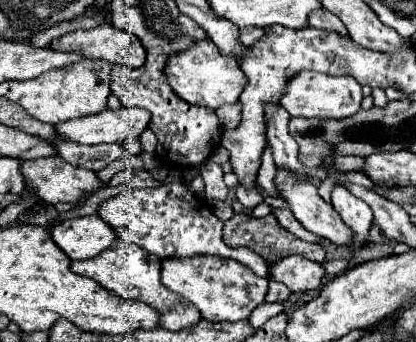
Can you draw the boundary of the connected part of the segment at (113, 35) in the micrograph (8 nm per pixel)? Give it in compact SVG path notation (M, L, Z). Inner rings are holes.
M102 24L92 30L76 30L50 42L50 48L60 52L80 52L82 58L106 60L126 68L140 68L146 52L132 34L120 32L112 24Z

